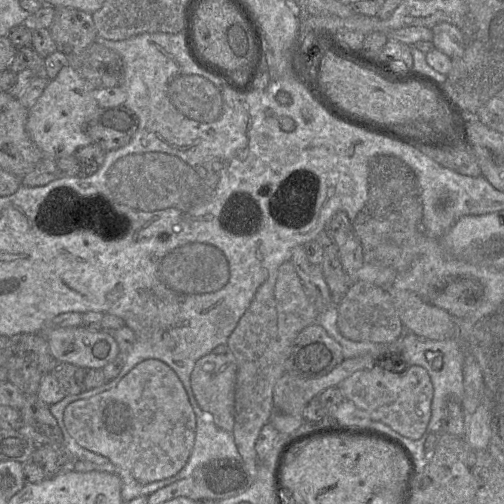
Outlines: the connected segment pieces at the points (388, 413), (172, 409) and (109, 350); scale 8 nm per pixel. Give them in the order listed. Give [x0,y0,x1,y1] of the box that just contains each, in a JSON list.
[[339,365,434,440],[64,359,196,484],[46,325,120,369]]

